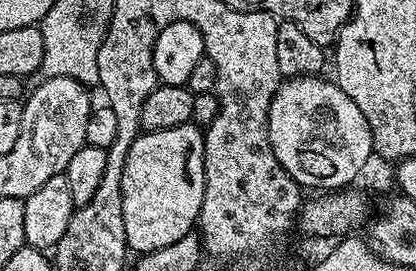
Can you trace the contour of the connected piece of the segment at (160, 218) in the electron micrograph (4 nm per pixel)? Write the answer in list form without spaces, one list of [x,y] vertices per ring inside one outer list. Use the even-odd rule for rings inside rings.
[[[190,123],[171,127],[167,131],[142,132],[135,139],[135,143],[131,143],[131,151],[127,151],[127,159],[123,167],[123,183],[121,184],[123,187],[123,227],[127,235],[127,246],[132,252],[134,249],[134,254],[159,251],[159,247],[171,247],[171,243],[175,243],[175,239],[183,239],[183,235],[194,232],[195,226],[198,224],[203,207],[203,187],[205,186],[205,134],[200,128],[197,130],[195,126],[196,124]]]

